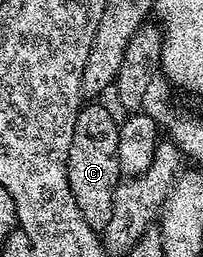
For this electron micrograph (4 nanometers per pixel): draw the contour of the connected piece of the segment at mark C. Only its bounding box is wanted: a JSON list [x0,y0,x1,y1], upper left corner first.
[68,102,123,233]

